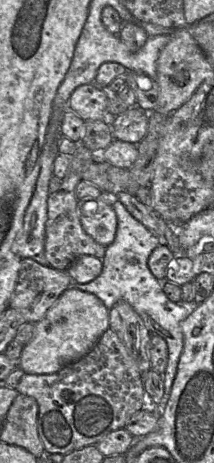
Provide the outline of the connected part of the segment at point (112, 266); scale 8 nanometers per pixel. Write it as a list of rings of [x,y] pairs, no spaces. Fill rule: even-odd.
[[[105,197],[110,201],[117,217],[117,230],[114,241],[105,249],[101,274],[85,284],[73,284],[78,290],[92,293],[111,309],[117,302],[125,301],[140,315],[152,334],[165,339],[168,346],[168,365],[164,377],[164,401],[168,401],[177,375],[180,356],[184,348],[182,322],[198,304],[193,302],[174,303],[163,291],[163,282],[156,279],[148,267],[152,251],[162,244],[159,237],[149,231],[141,222],[133,218],[116,197]]]

